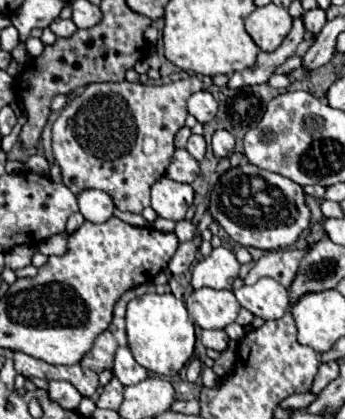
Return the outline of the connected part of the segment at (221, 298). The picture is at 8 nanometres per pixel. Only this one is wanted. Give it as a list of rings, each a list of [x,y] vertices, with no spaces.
[[[200,288],[188,296],[188,314],[200,328],[226,328],[238,316],[240,304],[232,290]]]

